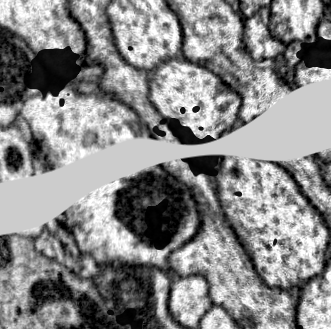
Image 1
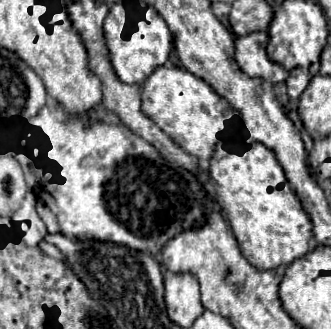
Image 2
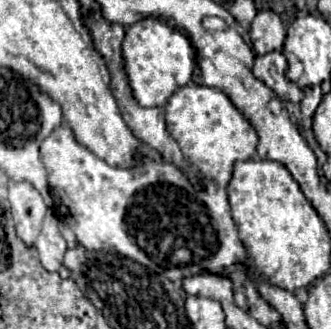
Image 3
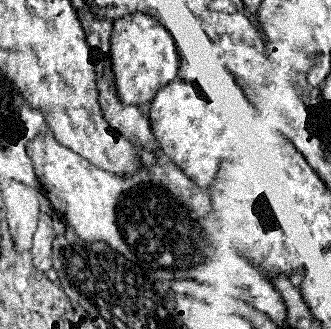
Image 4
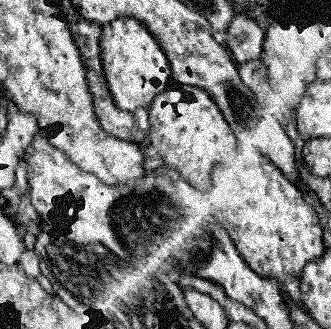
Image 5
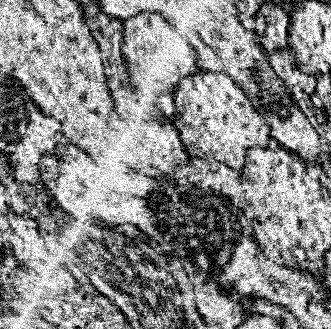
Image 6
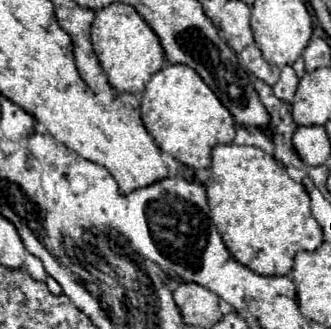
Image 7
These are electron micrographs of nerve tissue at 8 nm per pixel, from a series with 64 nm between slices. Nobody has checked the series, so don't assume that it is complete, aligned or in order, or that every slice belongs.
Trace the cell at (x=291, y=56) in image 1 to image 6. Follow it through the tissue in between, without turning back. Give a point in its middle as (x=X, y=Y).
(x=324, y=98)

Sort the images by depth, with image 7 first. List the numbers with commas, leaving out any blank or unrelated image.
7, 6, 5, 4, 3, 2, 1

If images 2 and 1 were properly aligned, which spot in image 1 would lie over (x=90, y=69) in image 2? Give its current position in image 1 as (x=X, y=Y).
(x=96, y=53)

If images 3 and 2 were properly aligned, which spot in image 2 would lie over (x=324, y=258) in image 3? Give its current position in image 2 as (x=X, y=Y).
(x=303, y=243)

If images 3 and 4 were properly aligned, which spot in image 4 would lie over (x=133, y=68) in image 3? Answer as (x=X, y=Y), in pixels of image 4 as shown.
(x=119, y=65)

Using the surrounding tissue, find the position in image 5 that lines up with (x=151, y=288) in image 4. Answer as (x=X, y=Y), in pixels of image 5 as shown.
(x=153, y=277)

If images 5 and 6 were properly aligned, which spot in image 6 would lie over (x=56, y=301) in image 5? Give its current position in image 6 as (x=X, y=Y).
(x=85, y=285)

